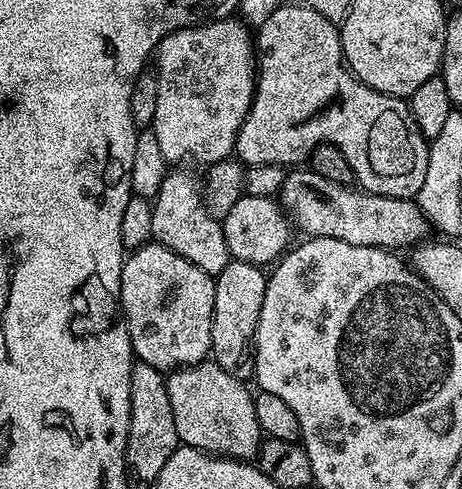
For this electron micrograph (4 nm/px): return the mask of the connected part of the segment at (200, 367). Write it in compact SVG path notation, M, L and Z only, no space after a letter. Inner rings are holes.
M211 361L179 368L171 372L167 380L170 409L174 409L174 429L183 446L207 451L209 455L241 461L252 461L259 456L262 436L258 417L254 413L254 395L251 390L248 392L249 384L245 380L226 373L226 369L222 369L217 363Z

